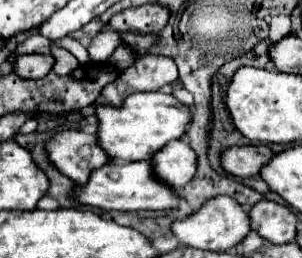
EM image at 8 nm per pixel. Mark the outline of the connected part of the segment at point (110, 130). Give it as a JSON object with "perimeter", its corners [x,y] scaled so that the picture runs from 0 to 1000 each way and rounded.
{"perimeter":[[[437,360],[411,415],[325,415],[331,461],[325,547],[364,616],[384,624],[470,624],[503,616],[556,547],[596,539],[629,477],[629,415],[596,399],[570,360]]]}

